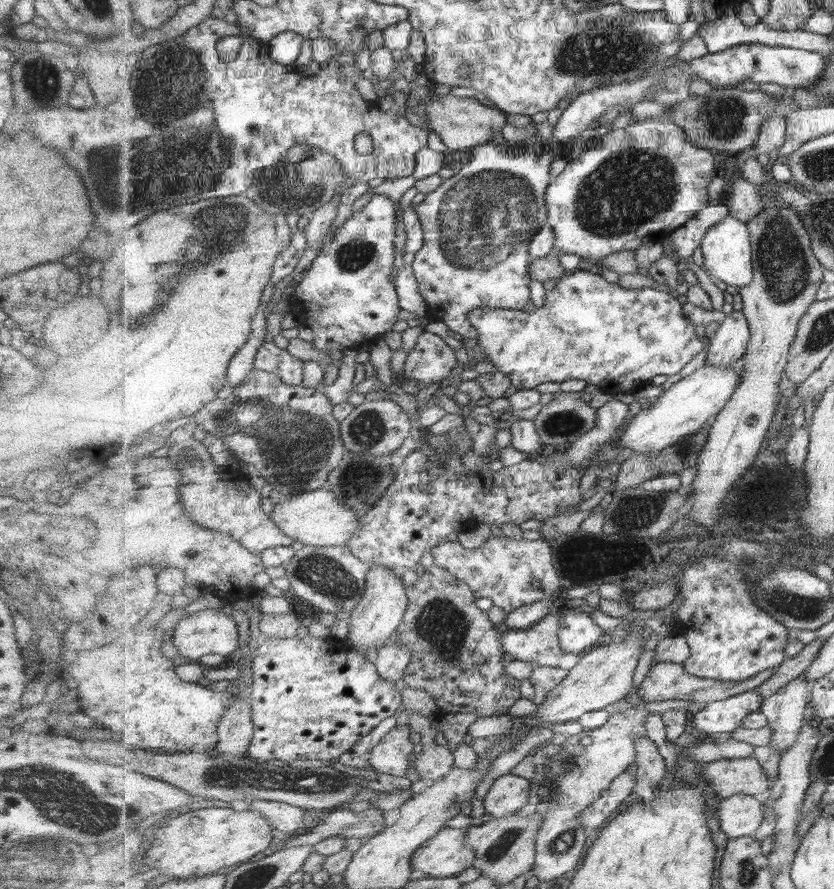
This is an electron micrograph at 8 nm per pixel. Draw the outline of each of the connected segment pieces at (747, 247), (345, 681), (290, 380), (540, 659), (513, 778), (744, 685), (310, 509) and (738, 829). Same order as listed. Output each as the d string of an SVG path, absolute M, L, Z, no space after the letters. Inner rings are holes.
M729 215L708 231L700 248L704 256L703 266L713 277L739 288L753 282L754 256L751 234L746 222Z
M307 634L293 638L269 639L256 647L253 670L252 707L254 738L249 754L266 767L268 760L338 760L401 706L403 696L397 682L383 679L372 656L360 653L346 641L315 638Z
M273 341L263 342L254 362L254 368L275 373L283 382L292 385L304 382L303 366L303 360L292 356L286 349L279 348Z
M558 609L557 612L551 612L535 624L530 629L503 629L501 642L505 646L505 653L511 654L515 659L533 662L537 661L539 666L557 667L561 656L565 655L565 650L561 648L561 640L559 640L559 627L563 619L563 611Z
M508 772L497 778L489 788L483 804L485 812L503 818L519 812L527 806L527 798L533 783L528 778Z
M659 662L655 666L650 667L649 672L645 675L645 678L639 684L637 690L637 696L641 700L647 701L659 701L659 700L671 700L681 699L688 700L690 702L704 702L709 704L712 702L722 701L738 694L743 694L752 690L756 690L758 686L767 682L775 672L777 667L765 670L762 673L757 674L755 677L751 677L744 681L727 682L715 679L699 678L689 674L689 671L685 668L685 664L677 664L673 662Z
M323 488L313 492L305 492L297 496L284 496L281 502L274 504L270 518L291 538L303 545L330 547L348 545L353 533L361 527L361 518L345 507L333 492Z
M748 794L721 800L717 815L721 819L721 829L731 839L754 836L765 820L763 798Z

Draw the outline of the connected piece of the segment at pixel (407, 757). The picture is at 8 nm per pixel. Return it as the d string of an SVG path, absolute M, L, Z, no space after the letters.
M409 724L393 728L373 749L370 765L384 773L409 777L413 771L412 759L415 750L415 743L409 738L411 733Z

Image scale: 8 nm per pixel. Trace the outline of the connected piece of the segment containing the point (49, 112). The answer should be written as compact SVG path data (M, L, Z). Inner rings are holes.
M210 17L171 40L164 35L155 38L155 44L141 53L132 77L131 92L117 94L111 107L95 105L84 110L71 110L63 106L41 108L27 114L25 127L45 147L63 154L63 158L81 174L93 210L92 230L100 241L114 237L117 230L129 231L138 223L173 207L213 197L243 195L253 186L257 170L275 166L284 160L287 150L297 144L306 144L313 151L335 156L345 169L345 179L355 179L355 183L375 178L405 178L415 172L416 154L429 144L426 123L415 126L384 102L371 104L365 100L355 82L342 80L343 69L337 59L320 64L317 73L305 76L299 69L273 60L266 43L243 35L236 59L223 62L219 58L217 42L223 36L241 35L242 28L237 23ZM361 132L368 132L372 137L373 150L369 155L358 154L353 149L353 138Z

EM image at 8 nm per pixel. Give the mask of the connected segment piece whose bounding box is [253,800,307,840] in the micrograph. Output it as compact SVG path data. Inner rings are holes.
M256 800L254 809L261 811L273 828L280 830L286 835L286 840L294 835L302 834L299 830L305 829L305 809L287 804L286 802L273 802L273 800Z

